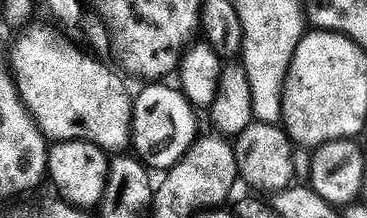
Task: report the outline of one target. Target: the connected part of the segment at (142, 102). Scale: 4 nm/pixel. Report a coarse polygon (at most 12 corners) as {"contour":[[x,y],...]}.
{"contour":[[180,89],[132,99],[131,150],[166,172],[199,137]]}

